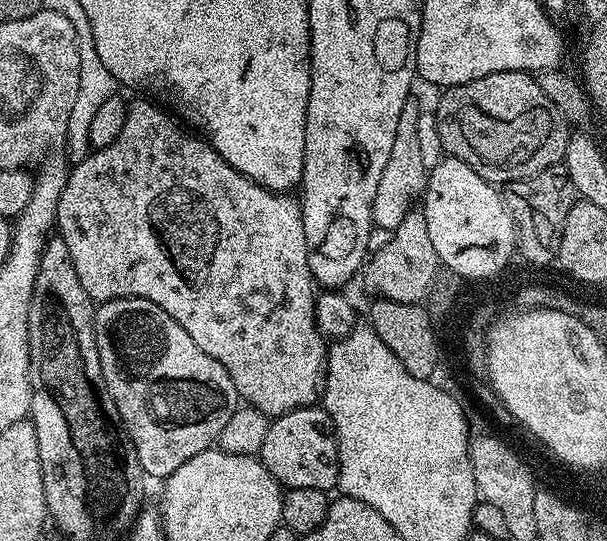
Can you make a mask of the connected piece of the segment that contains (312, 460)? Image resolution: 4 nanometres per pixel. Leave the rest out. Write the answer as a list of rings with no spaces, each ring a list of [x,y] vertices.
[[[312,406],[310,408],[295,408],[283,416],[274,417],[265,434],[265,442],[261,446],[258,459],[263,461],[265,470],[269,470],[271,477],[279,481],[284,489],[334,489],[339,482],[339,440],[335,437],[335,427],[331,421],[331,415],[322,406]]]

